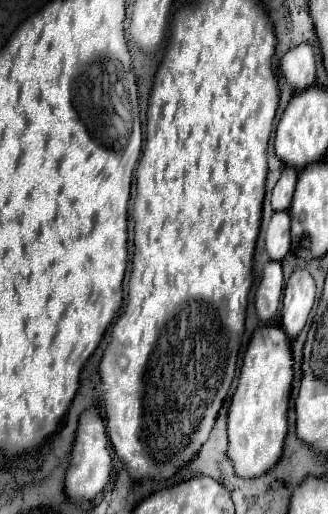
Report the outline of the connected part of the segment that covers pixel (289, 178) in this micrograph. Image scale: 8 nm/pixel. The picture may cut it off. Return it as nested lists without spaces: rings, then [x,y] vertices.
[[[285,167],[273,189],[273,195],[271,195],[271,205],[275,211],[289,209],[291,197],[295,191],[295,181],[297,181],[297,171],[293,167]]]

